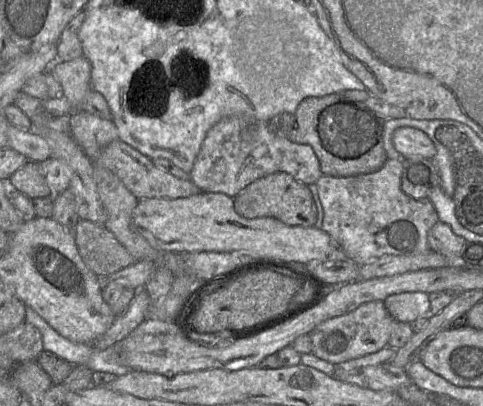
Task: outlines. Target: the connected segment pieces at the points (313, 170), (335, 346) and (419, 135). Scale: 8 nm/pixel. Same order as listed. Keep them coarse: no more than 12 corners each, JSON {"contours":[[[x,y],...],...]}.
{"contours":[[[232,116],[209,129],[189,178],[233,198],[286,172],[323,175],[311,146],[268,122]],[[384,301],[328,319],[311,353],[334,365],[388,346]],[[402,126],[392,136],[403,156],[433,159],[433,141],[420,129]]]}

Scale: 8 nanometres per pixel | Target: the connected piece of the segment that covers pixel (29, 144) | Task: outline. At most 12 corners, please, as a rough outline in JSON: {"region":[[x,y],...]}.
{"region":[[9,125],[9,146],[28,160],[51,156],[47,141]]}

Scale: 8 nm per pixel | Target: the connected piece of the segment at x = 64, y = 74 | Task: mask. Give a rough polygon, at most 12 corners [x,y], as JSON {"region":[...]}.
{"region":[[84,56],[57,60],[50,70],[63,88],[71,113],[91,89]]}

